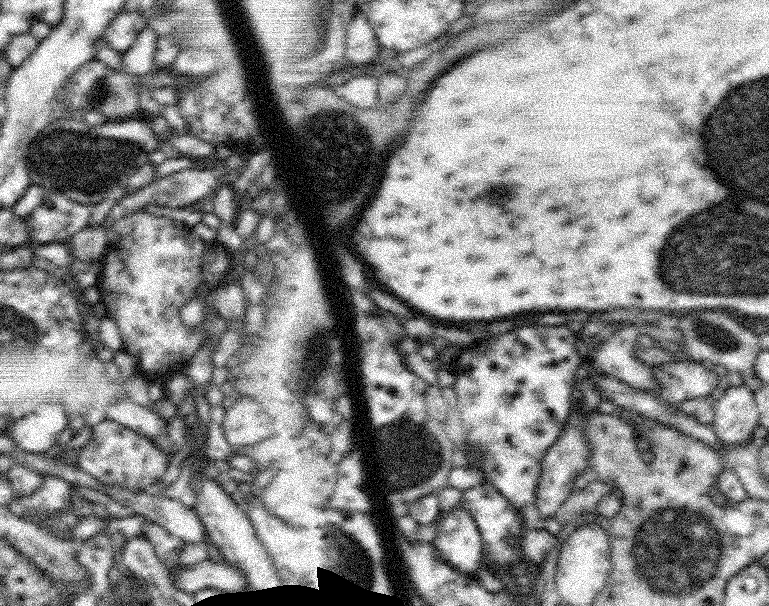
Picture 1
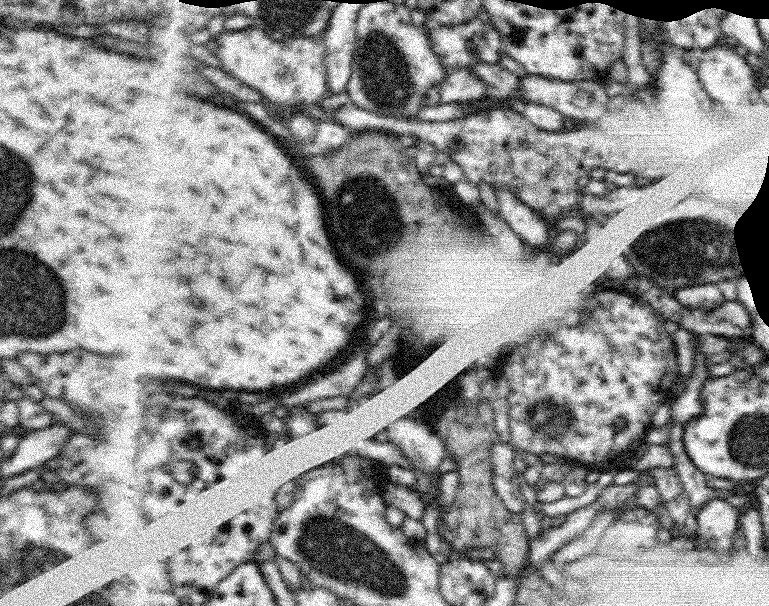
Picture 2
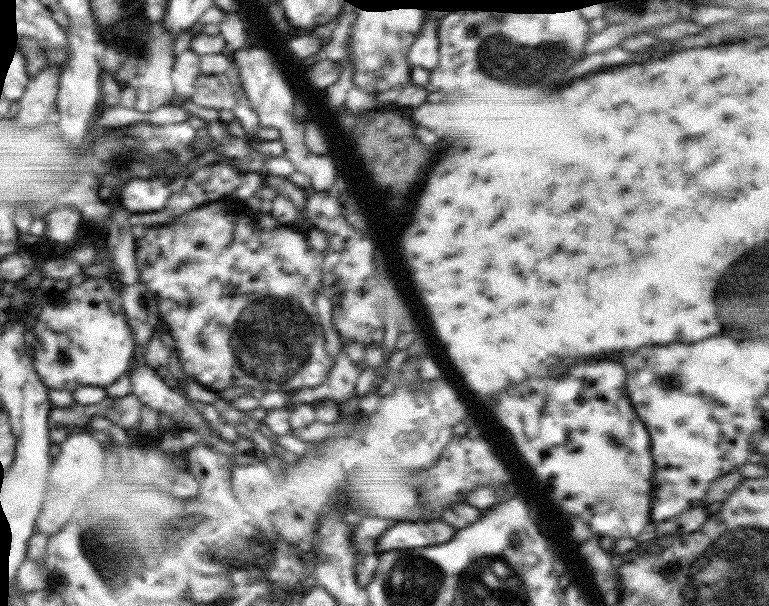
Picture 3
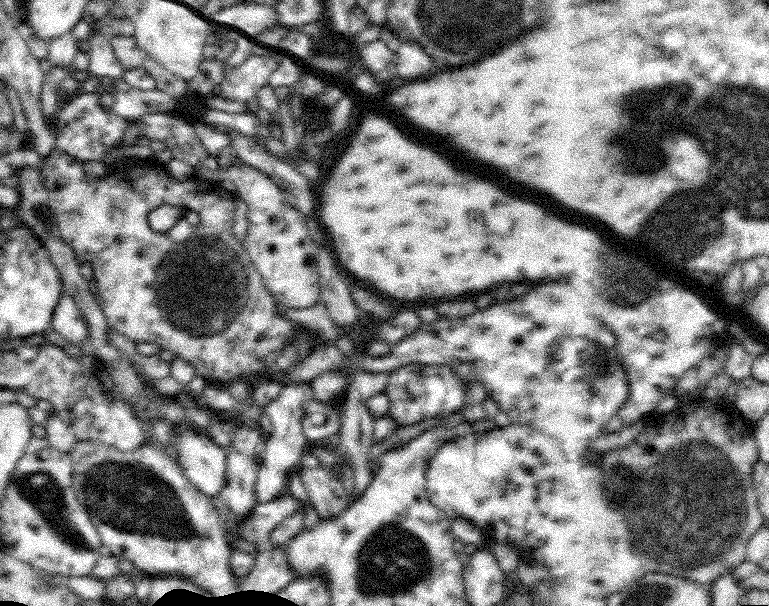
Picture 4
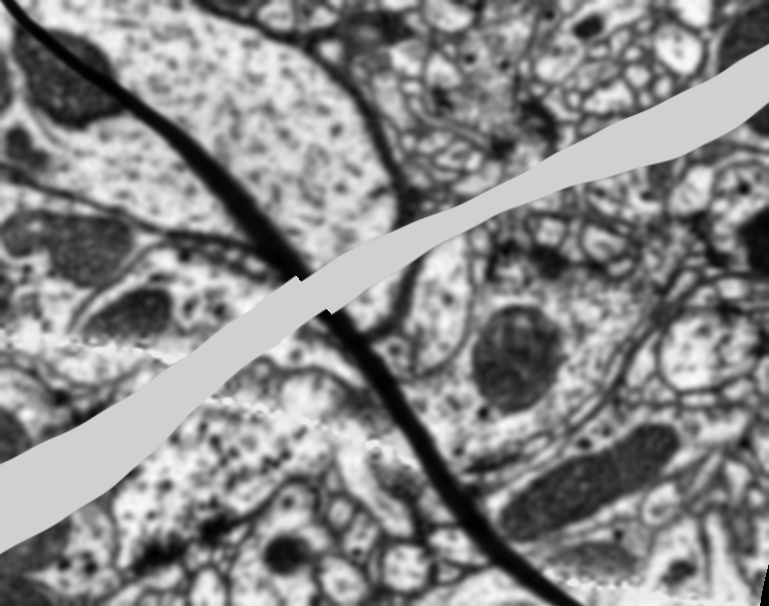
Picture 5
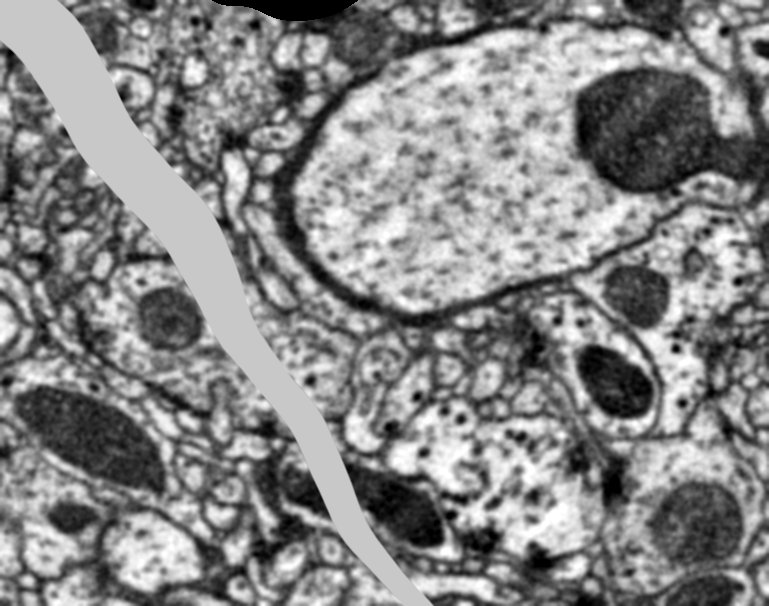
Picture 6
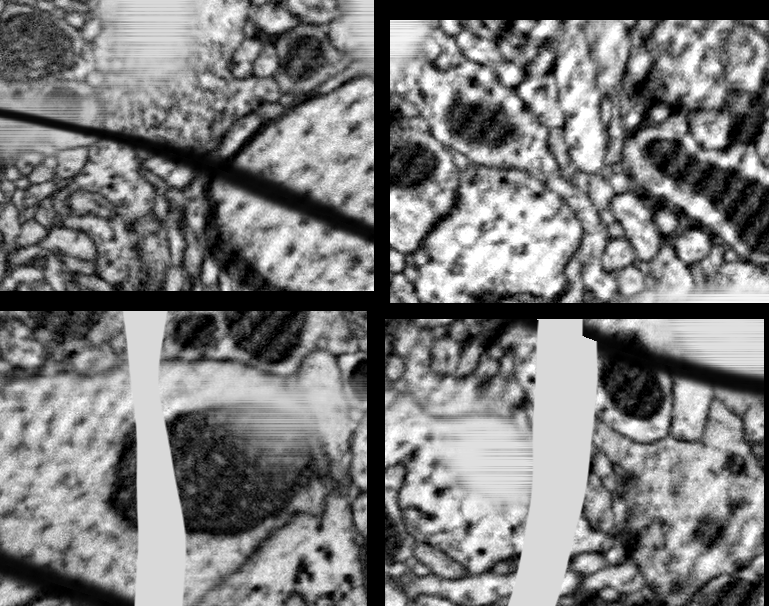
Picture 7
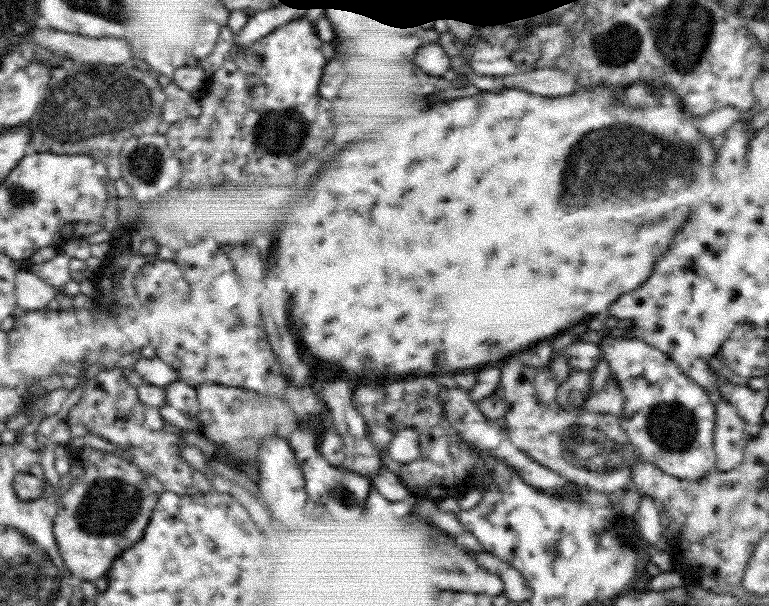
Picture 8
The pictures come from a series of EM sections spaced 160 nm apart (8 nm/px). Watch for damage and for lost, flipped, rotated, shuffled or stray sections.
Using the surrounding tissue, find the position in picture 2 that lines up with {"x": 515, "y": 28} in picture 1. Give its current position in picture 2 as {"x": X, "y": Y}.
{"x": 187, "y": 94}

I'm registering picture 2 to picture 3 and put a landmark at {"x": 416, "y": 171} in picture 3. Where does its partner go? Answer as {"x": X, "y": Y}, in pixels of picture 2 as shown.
{"x": 345, "y": 177}

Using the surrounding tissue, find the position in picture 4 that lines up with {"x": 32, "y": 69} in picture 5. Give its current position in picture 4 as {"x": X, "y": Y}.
{"x": 681, "y": 132}

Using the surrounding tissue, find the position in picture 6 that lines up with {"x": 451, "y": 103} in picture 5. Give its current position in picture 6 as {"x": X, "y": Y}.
{"x": 269, "y": 97}

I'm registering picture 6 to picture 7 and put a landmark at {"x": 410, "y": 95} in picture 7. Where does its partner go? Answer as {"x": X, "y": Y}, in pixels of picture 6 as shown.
{"x": 23, "y": 411}

